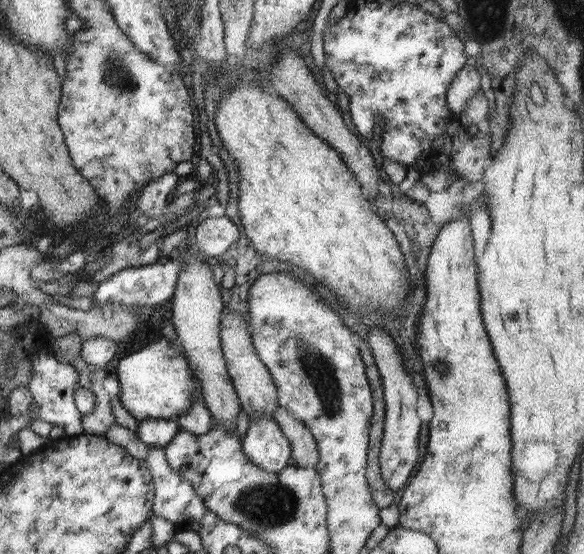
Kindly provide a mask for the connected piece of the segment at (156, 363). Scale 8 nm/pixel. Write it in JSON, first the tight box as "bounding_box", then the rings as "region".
{"bounding_box":[116,337,199,419],"region":[[[162,337],[148,346],[122,358],[118,362],[116,376],[120,383],[118,397],[124,408],[138,419],[176,419],[192,408],[194,394],[199,394],[198,381],[190,369],[189,361],[178,346]]]}

